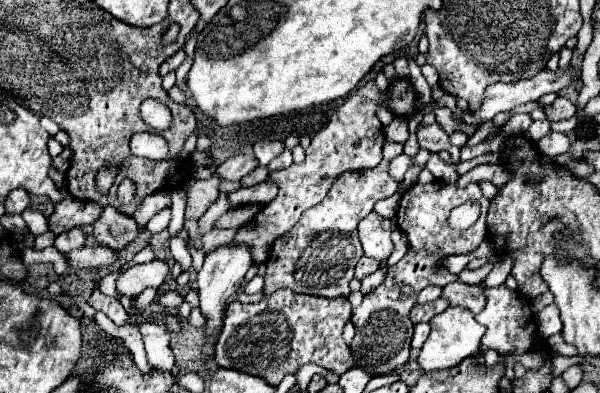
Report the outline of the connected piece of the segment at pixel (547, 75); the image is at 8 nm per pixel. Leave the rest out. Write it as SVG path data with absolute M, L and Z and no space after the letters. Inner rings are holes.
M573 68L567 72L557 70L557 74L549 72L549 70L541 70L537 76L527 78L527 80L519 80L515 84L503 84L503 82L491 84L485 90L481 108L475 112L463 110L461 122L479 126L487 120L493 120L493 116L499 112L507 112L519 104L527 104L531 100L537 100L539 96L543 96L547 92L559 92L561 88L569 86L571 74L573 74Z

